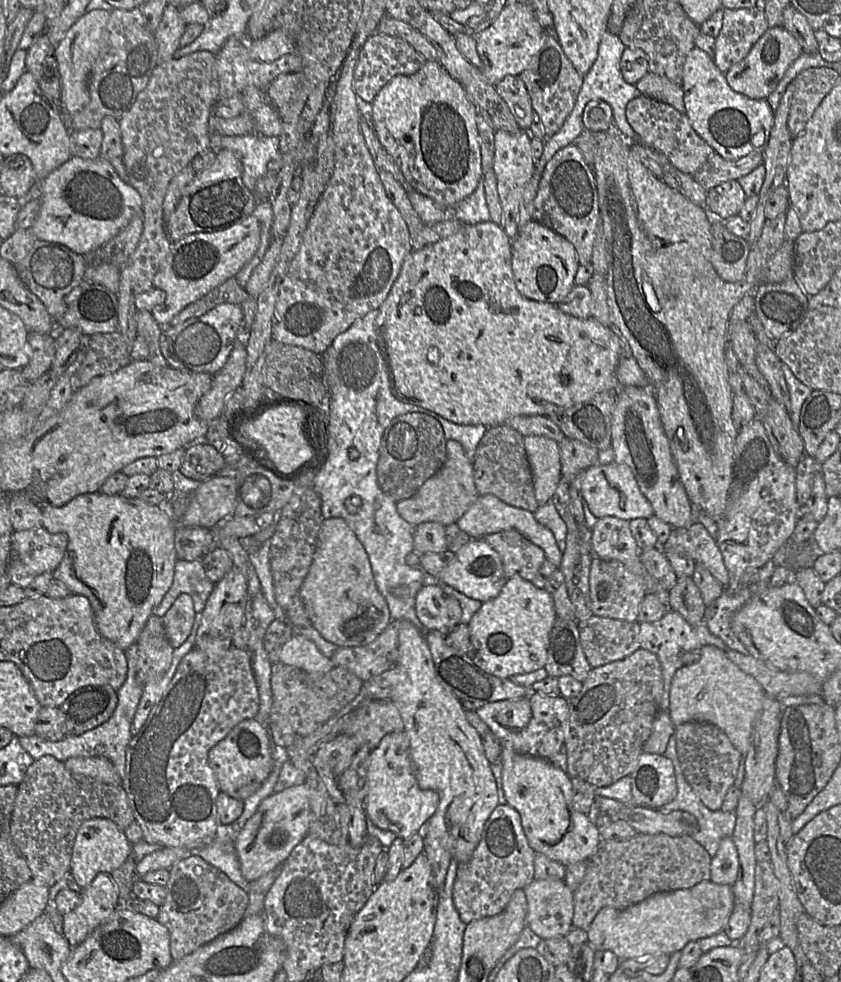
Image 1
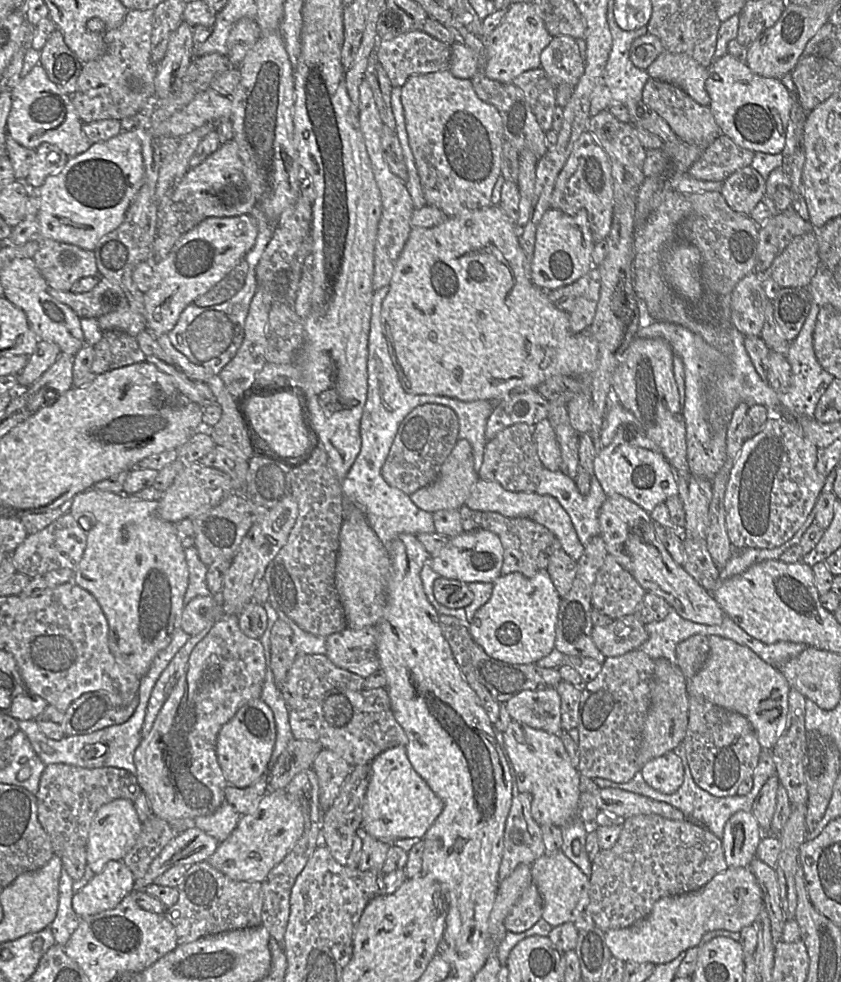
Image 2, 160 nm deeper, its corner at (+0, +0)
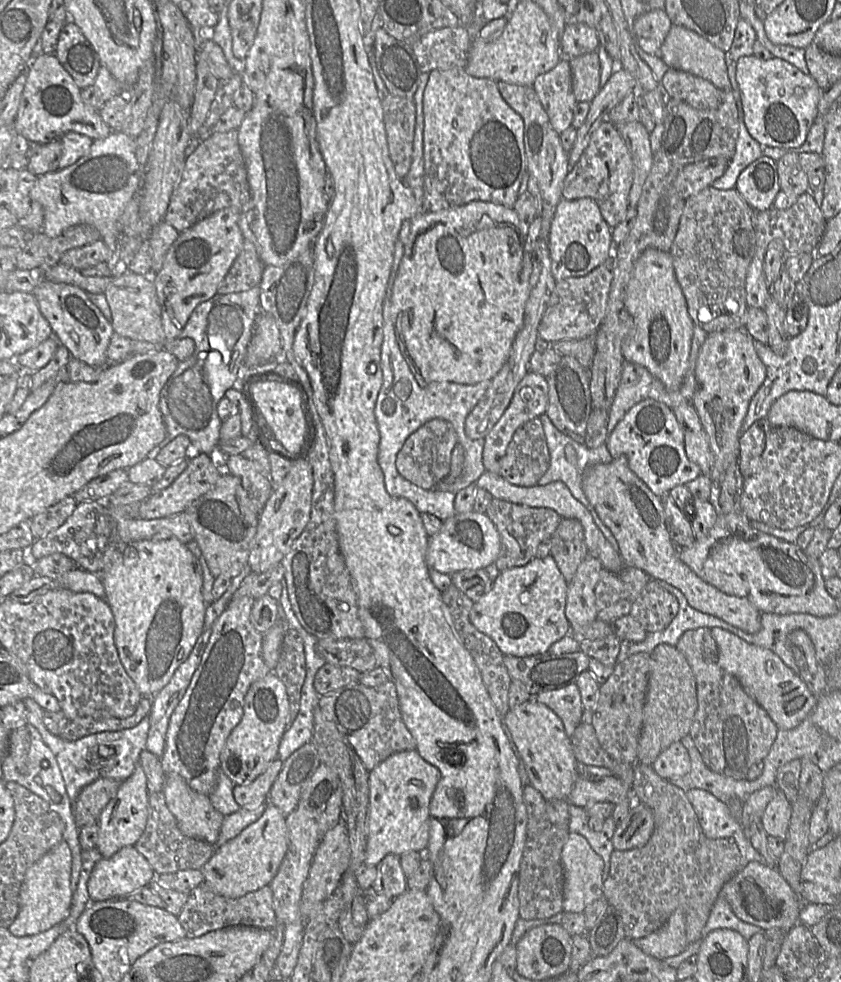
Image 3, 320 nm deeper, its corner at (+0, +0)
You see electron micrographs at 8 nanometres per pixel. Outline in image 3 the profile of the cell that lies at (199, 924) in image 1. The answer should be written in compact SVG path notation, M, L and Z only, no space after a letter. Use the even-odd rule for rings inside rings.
M205 882L191 890L178 920L186 931L186 938L196 938L211 931L231 926L253 926L273 929L277 919L273 907L272 889L269 885L238 898L228 898L214 892Z

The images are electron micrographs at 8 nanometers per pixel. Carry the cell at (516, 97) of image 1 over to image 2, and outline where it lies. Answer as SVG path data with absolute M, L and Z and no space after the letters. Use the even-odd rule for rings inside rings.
M543 69L527 70L517 76L513 85L520 88L544 132L551 130L557 106L556 87Z

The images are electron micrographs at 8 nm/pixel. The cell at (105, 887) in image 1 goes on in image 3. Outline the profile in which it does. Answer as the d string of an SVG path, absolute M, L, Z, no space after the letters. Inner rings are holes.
M134 845L125 846L94 865L87 890L91 902L106 901L131 894L155 878L151 865Z

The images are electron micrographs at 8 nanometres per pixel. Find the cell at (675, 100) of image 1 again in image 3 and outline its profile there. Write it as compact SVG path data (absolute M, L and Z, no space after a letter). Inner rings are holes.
M672 25L662 44L658 56L672 69L678 69L699 76L711 82L723 92L732 90L728 67L725 61L726 52L718 49L708 40L683 26Z

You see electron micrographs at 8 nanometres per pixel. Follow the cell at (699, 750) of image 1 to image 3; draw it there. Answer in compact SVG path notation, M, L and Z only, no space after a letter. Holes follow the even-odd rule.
M710 628L687 630L677 649L688 661L696 682L697 710L689 731L705 765L718 774L746 779L748 769L769 753L778 727L767 712L718 664L718 648Z

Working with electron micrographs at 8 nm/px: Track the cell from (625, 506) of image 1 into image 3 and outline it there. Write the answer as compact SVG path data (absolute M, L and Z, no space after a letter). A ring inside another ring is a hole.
M648 398L632 406L607 436L605 445L613 458L625 456L629 468L657 496L663 496L670 489L686 484L701 474L700 467L693 463L685 449L684 434L672 408L663 402Z

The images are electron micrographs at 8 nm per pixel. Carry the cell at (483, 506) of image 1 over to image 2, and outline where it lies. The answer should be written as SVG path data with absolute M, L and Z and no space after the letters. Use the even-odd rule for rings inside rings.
M478 479L466 501L466 505L471 510L482 513L497 512L509 518L529 518L545 526L554 534L564 551L576 561L584 552L585 545L579 540L569 515L552 496L539 495L536 492L512 492L505 490L498 482Z

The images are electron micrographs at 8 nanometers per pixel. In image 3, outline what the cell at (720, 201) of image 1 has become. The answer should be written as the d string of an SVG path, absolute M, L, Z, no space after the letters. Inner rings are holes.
M760 156L740 173L735 189L755 211L772 207L780 191L777 161Z

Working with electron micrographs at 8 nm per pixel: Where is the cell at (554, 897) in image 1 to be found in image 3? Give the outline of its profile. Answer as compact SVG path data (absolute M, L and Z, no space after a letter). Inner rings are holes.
M570 833L561 852L564 872L563 912L581 913L595 900L603 896L603 859L588 841L577 833Z

